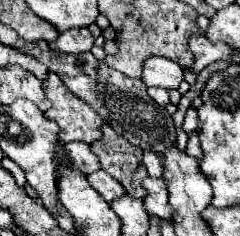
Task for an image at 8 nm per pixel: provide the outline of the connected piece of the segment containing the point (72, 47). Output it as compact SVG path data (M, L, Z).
M73 28L69 32L59 34L53 48L65 54L83 54L93 48L93 36L87 28Z

